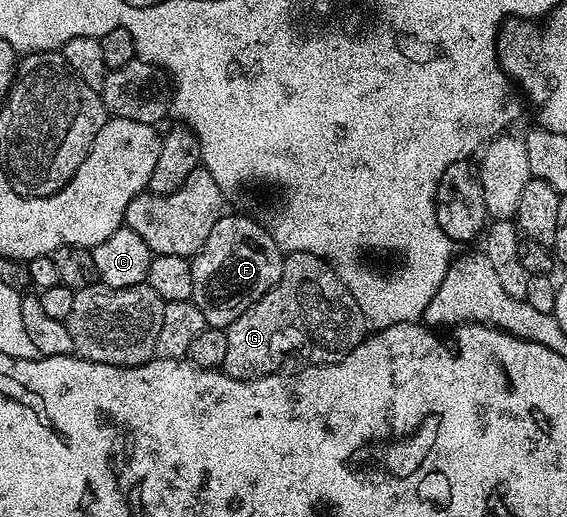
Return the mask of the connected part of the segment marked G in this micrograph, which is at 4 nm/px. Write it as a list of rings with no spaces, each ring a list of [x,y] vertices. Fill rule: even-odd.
[[[291,253],[283,263],[283,275],[279,275],[279,283],[275,283],[275,287],[271,287],[263,299],[247,307],[247,311],[243,311],[243,315],[239,315],[239,319],[225,329],[227,355],[223,358],[223,372],[240,381],[254,381],[278,372],[284,366],[281,364],[292,357],[297,363],[330,365],[342,361],[366,333],[367,322],[363,311],[332,265],[310,253]]]

